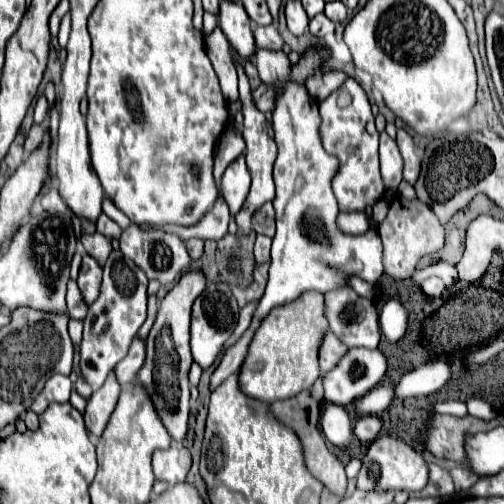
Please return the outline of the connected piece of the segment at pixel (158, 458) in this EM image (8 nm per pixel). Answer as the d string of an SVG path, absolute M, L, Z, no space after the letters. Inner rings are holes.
M171 445L165 451L153 453L155 479L167 481L169 485L185 481L191 467L191 453L185 445Z

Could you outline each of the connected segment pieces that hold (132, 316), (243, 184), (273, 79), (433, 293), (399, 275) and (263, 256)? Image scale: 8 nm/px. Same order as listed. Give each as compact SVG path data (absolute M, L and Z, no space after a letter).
M115 249L103 267L101 293L97 301L89 305L89 313L83 321L85 329L79 351L81 355L79 369L83 379L93 389L99 389L105 383L107 375L113 371L113 367L127 355L129 345L135 339L137 331L141 329L145 317L147 317L147 277L145 273L141 273L141 269L133 265L133 261L127 261Z
M245 153L225 169L221 179L221 193L231 209L231 215L237 213L249 193L249 167L245 163Z
M267 49L257 51L255 65L259 69L259 77L263 83L273 83L279 87L281 83L289 81L291 63L289 63L287 55L281 51L267 51Z
M429 277L427 281L421 283L421 289L423 289L423 293L425 293L427 297L431 297L431 299L439 299L439 297L443 295L446 286L439 277Z
M401 195L393 197L385 221L377 225L377 233L383 239L385 273L395 280L411 279L419 259L433 255L443 247L443 225L437 221L429 205L421 203L419 199L405 199Z
M257 235L257 241L255 241L255 261L257 261L257 265L271 261L269 247L271 247L271 239L265 237L265 235Z

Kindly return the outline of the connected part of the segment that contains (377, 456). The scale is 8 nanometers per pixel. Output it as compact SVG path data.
M379 437L371 443L367 455L363 457L363 467L357 477L357 489L363 491L421 491L427 485L427 465L423 457L411 449L407 443L395 437Z

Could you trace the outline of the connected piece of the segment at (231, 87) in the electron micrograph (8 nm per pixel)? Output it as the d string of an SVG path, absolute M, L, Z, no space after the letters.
M217 27L211 35L205 37L205 45L207 45L207 55L213 63L213 69L219 77L221 83L221 91L225 95L227 101L237 101L239 99L239 91L237 91L237 71L233 69L233 61L231 61L231 49L229 49L229 41L223 35L223 31Z

